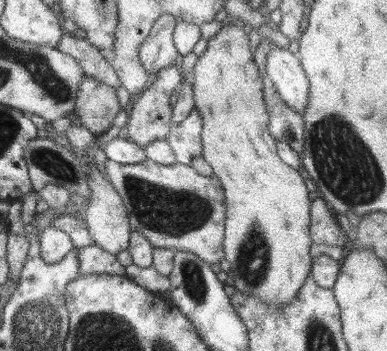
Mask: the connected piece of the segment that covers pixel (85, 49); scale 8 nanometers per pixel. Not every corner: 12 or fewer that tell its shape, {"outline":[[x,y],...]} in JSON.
{"outline":[[65,32],[55,49],[86,76],[122,87],[107,54]]}

